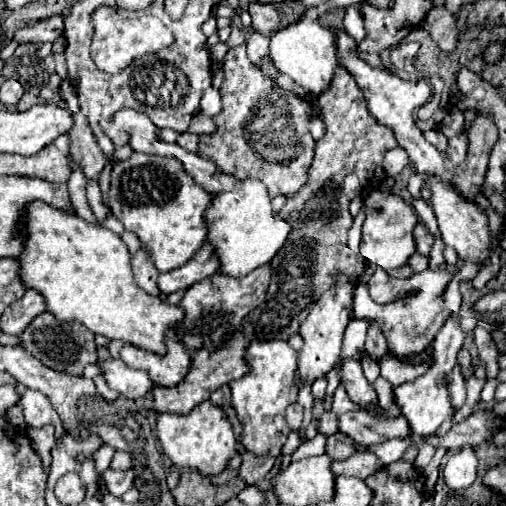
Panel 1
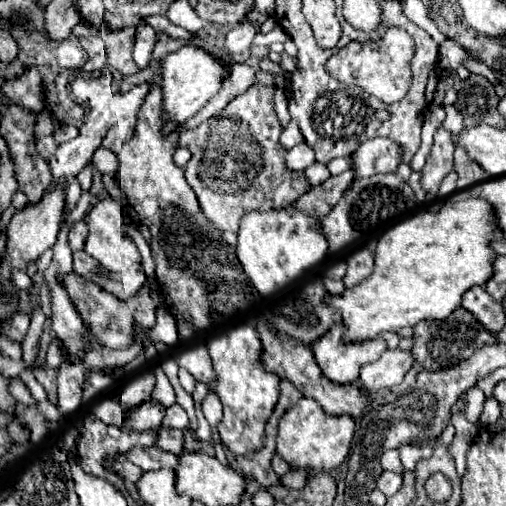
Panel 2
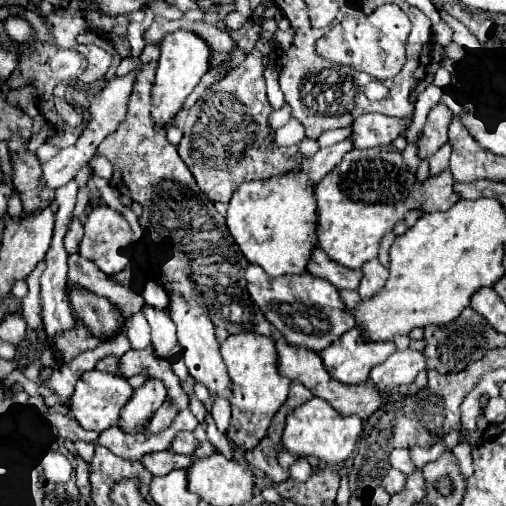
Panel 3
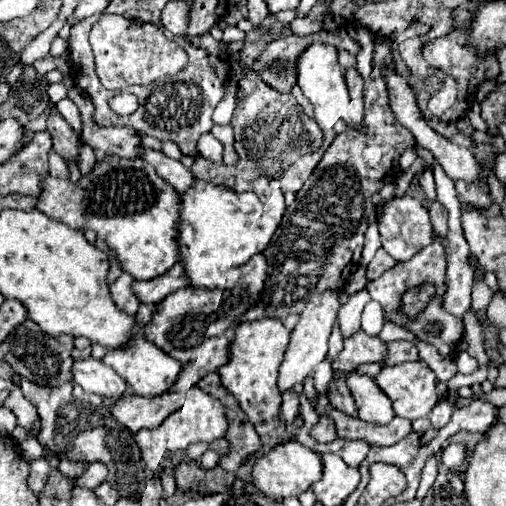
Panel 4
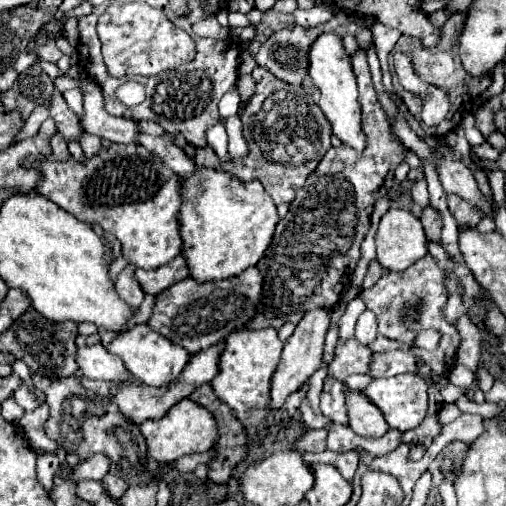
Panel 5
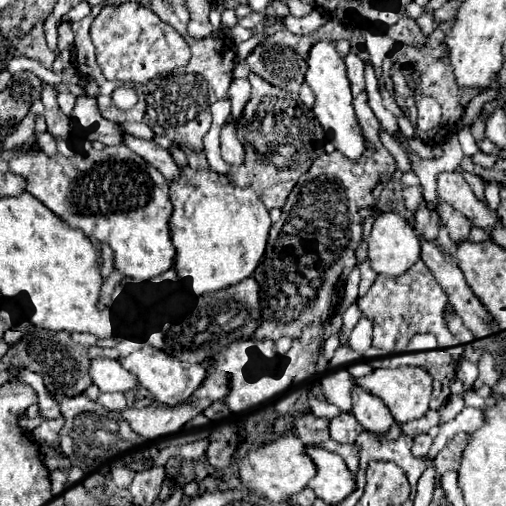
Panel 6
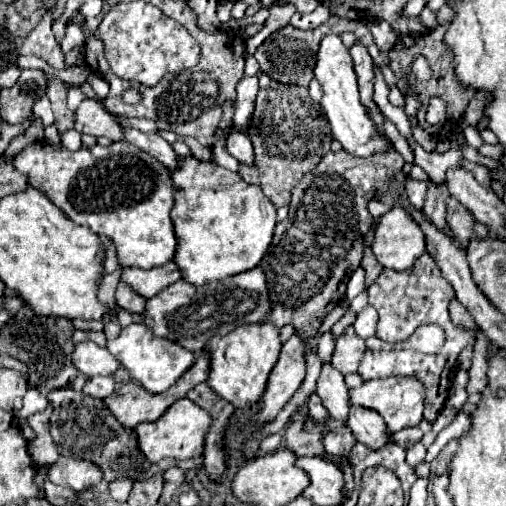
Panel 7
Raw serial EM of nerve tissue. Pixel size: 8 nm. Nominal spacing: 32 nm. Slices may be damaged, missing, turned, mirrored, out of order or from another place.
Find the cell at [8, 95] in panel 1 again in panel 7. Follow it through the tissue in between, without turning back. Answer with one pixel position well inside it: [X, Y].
[12, 75]

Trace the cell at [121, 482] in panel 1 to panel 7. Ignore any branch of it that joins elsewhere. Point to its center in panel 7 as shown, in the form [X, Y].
[120, 490]

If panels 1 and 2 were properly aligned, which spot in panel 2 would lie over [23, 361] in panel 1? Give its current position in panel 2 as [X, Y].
[484, 356]

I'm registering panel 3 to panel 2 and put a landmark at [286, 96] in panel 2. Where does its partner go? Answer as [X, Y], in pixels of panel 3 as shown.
[280, 73]

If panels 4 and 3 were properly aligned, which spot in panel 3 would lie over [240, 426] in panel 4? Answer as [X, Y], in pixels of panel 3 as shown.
[271, 437]

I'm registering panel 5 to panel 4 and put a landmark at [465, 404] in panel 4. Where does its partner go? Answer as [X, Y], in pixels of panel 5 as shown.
[459, 415]

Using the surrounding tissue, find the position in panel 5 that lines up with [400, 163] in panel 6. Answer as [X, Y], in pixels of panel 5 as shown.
[407, 158]

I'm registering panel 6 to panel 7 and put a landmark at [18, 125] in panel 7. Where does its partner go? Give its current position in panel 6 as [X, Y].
[10, 128]

